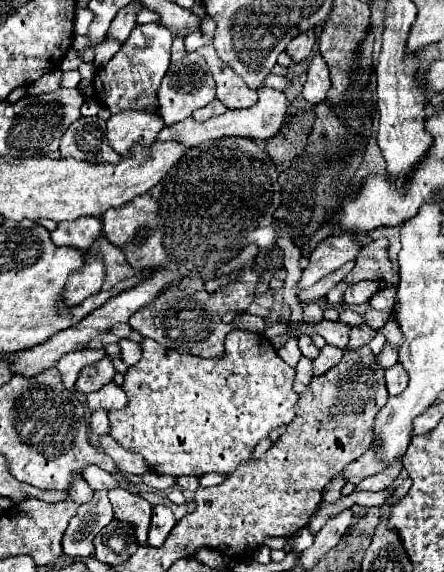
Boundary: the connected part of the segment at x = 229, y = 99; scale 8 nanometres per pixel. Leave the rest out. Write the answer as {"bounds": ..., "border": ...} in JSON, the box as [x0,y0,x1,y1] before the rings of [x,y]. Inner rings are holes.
{"bounds":[198,18,258,108],"border":[[[212,18],[202,24],[202,32],[208,36],[210,42],[206,46],[200,46],[198,54],[210,66],[210,72],[212,72],[216,88],[218,88],[218,100],[222,100],[222,104],[226,104],[228,108],[250,108],[254,104],[254,100],[258,100],[258,90],[250,88],[242,80],[242,76],[238,76],[214,52],[214,46],[212,46],[212,40],[214,40],[214,22],[212,22]]]}

